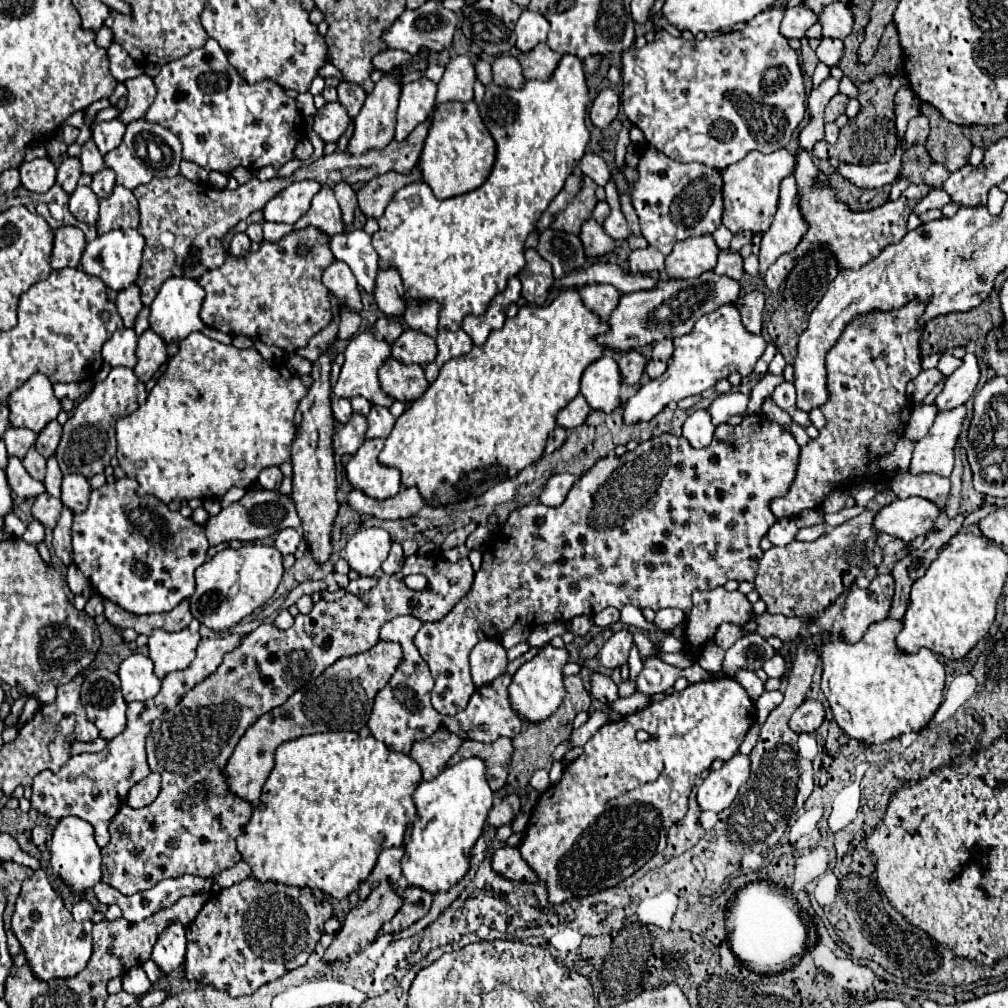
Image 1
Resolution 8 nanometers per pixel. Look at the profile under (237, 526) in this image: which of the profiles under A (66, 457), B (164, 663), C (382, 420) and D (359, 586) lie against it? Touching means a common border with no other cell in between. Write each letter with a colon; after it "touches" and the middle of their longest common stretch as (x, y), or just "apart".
A: apart
B: apart
C: apart
D: apart

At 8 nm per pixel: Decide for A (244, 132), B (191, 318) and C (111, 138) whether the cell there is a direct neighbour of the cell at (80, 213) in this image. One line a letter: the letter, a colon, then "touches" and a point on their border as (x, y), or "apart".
A: apart
B: apart
C: apart

